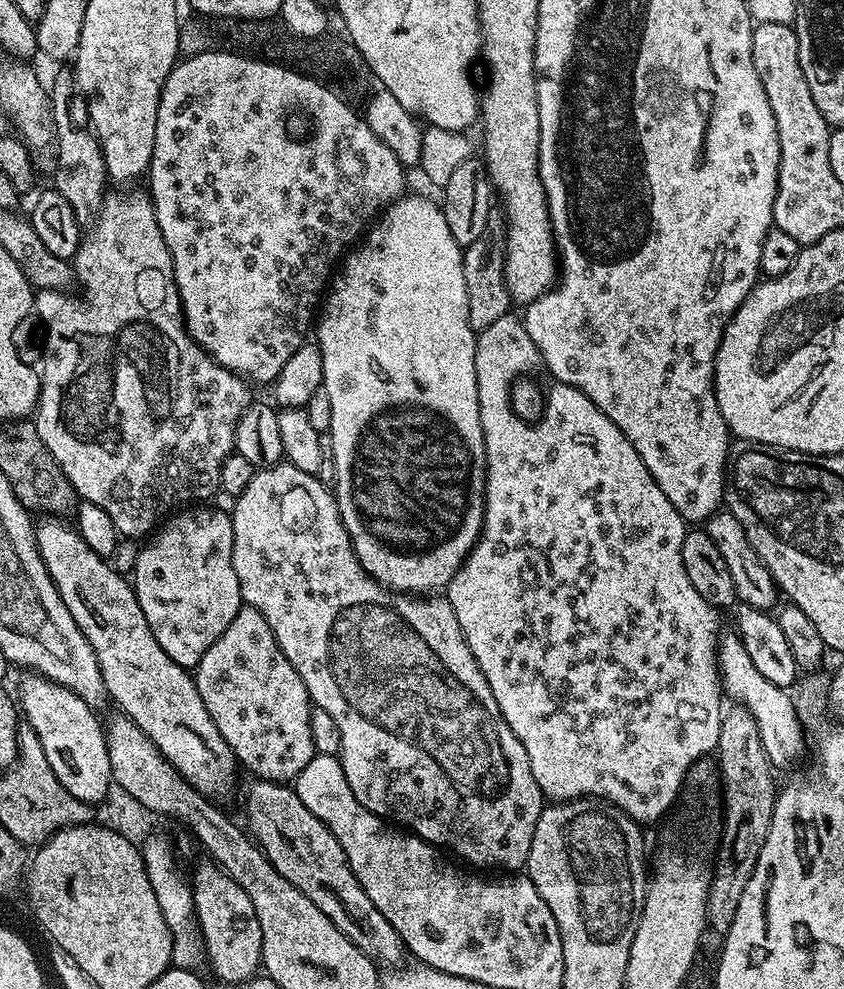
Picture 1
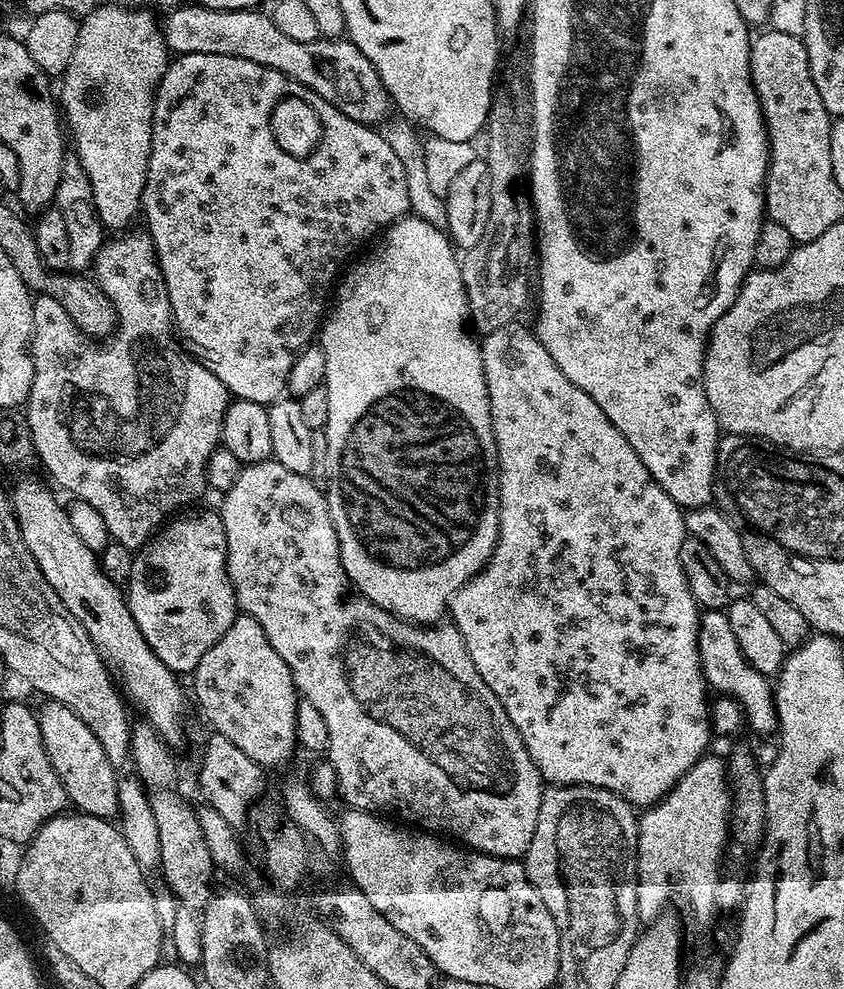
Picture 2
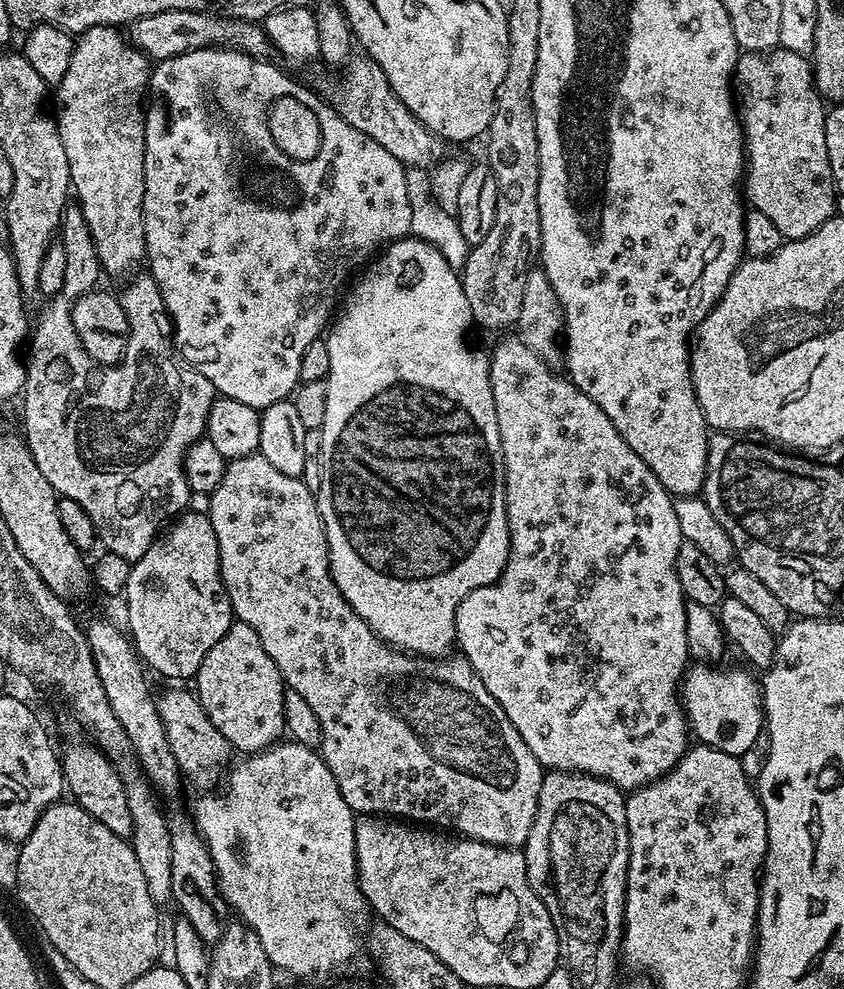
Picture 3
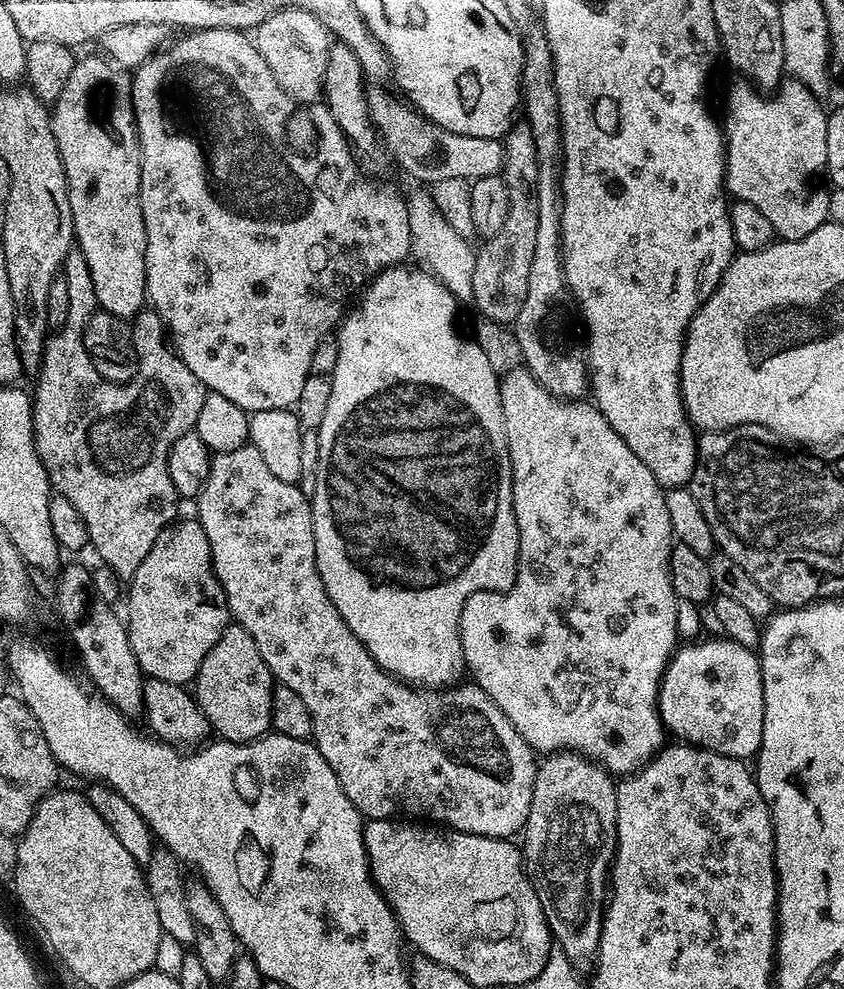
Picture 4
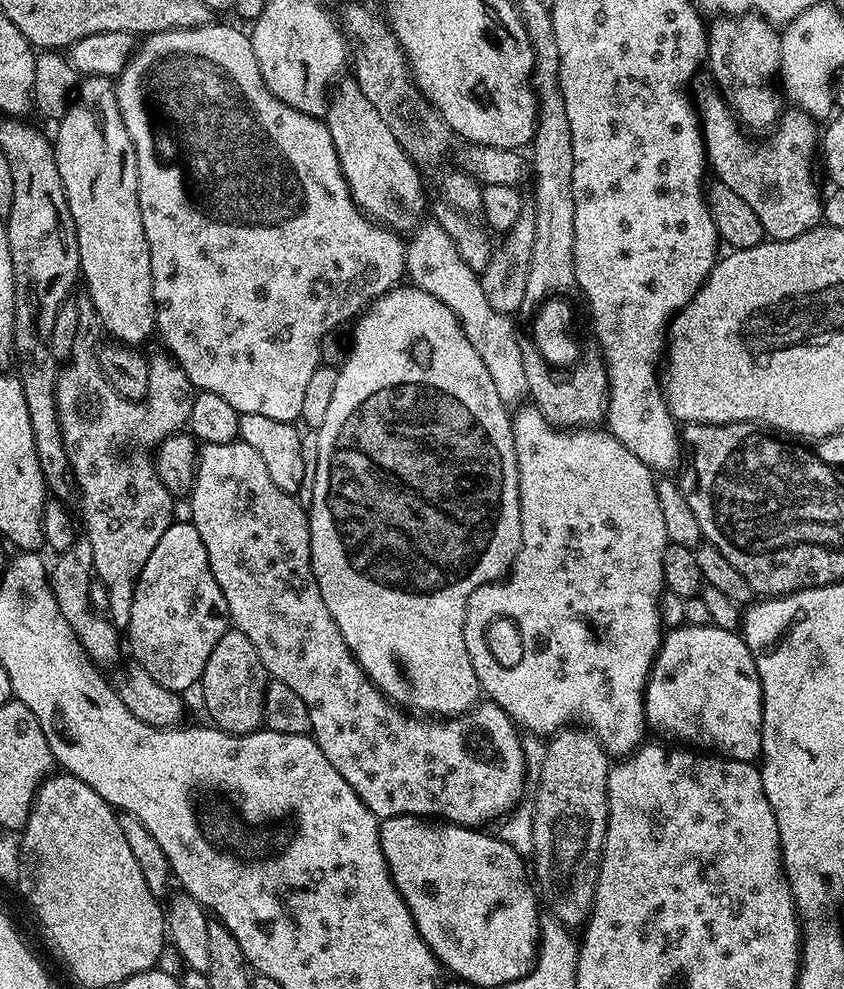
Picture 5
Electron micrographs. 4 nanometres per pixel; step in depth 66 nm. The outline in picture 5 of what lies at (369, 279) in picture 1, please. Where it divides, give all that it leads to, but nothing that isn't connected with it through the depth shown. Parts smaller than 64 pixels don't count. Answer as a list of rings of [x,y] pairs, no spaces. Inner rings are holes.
[[[397,286],[391,288],[389,292],[368,305],[366,311],[355,321],[356,329],[350,332],[350,347],[348,356],[338,369],[338,383],[334,386],[334,398],[330,398],[330,407],[326,410],[326,418],[322,421],[322,426],[318,429],[318,466],[316,471],[311,473],[310,488],[312,484],[312,508],[307,509],[308,529],[310,530],[310,550],[312,551],[312,573],[318,582],[318,590],[322,594],[322,602],[326,602],[326,610],[330,610],[330,618],[338,626],[346,646],[355,656],[360,669],[366,673],[369,680],[380,689],[381,692],[391,693],[391,688],[396,684],[396,675],[400,668],[396,665],[396,660],[405,660],[404,668],[408,671],[408,680],[412,683],[412,700],[420,708],[425,708],[425,713],[435,714],[440,718],[451,718],[461,715],[473,707],[481,699],[482,693],[478,674],[474,674],[474,662],[470,662],[470,654],[466,650],[466,638],[464,637],[464,615],[466,606],[470,602],[470,594],[474,594],[476,588],[483,584],[495,584],[501,578],[507,577],[512,563],[516,560],[516,555],[522,542],[522,522],[520,521],[520,495],[518,494],[518,462],[516,461],[516,451],[514,450],[514,434],[512,433],[512,416],[506,409],[505,404],[498,398],[498,392],[494,390],[494,382],[490,379],[490,370],[482,362],[478,350],[470,346],[470,342],[464,336],[460,323],[456,321],[456,316],[438,298],[434,298],[426,290],[415,286]]]

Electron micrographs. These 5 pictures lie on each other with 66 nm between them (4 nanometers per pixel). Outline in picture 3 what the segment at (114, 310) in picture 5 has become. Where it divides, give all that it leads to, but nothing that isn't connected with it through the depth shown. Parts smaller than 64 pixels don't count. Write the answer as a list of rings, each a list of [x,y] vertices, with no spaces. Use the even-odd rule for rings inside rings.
[[[103,24],[102,26],[94,26],[90,30],[79,33],[78,39],[75,41],[72,49],[72,57],[70,58],[70,70],[66,70],[66,78],[62,78],[62,82],[55,85],[54,88],[54,115],[56,118],[56,129],[58,130],[58,138],[62,138],[62,147],[66,149],[66,162],[70,166],[70,178],[72,179],[71,191],[74,193],[75,199],[78,201],[82,214],[86,218],[86,226],[90,226],[90,234],[96,243],[98,250],[98,258],[100,259],[100,267],[105,273],[108,272],[112,276],[124,276],[135,273],[136,267],[141,266],[145,259],[144,251],[144,118],[145,113],[142,111],[142,105],[146,100],[146,93],[150,88],[150,61],[139,48],[129,46],[120,37],[121,29],[116,26]]]

